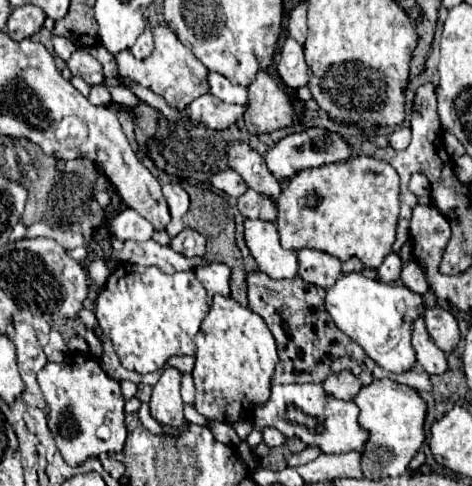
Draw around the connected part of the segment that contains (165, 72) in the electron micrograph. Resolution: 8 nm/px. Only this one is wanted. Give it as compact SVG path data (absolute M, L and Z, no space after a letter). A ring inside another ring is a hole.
M147 21L151 33L153 33L153 39L155 39L155 49L151 53L151 57L147 59L135 59L131 53L123 51L119 53L115 59L117 59L117 69L119 69L119 75L117 77L111 77L111 79L105 79L103 83L107 87L111 85L119 85L123 87L121 79L127 77L147 89L151 89L153 93L161 95L171 107L177 107L177 109L185 109L193 99L209 93L209 83L207 83L207 75L209 75L209 69L191 53L191 49L187 49L179 39L177 35L167 27L167 25L161 25L159 21Z

